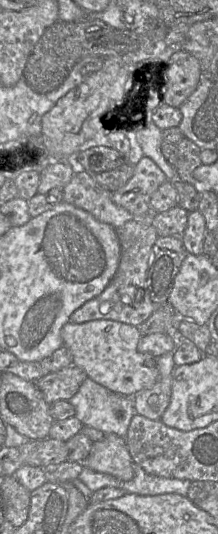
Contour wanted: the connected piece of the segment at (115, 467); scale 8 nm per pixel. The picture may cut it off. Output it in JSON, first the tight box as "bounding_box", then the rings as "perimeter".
{"bounding_box":[82,433,134,481],"perimeter":[[[114,433],[106,434],[103,440],[93,443],[82,465],[123,481],[134,477],[134,462],[126,440]]]}

